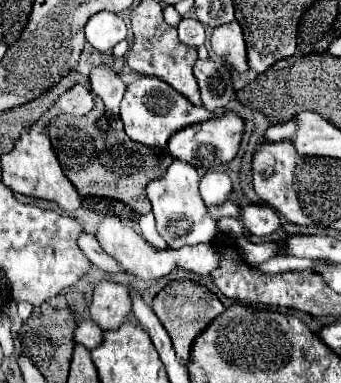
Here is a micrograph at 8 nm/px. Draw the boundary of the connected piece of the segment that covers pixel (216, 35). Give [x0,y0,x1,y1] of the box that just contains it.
[211,21,249,73]

